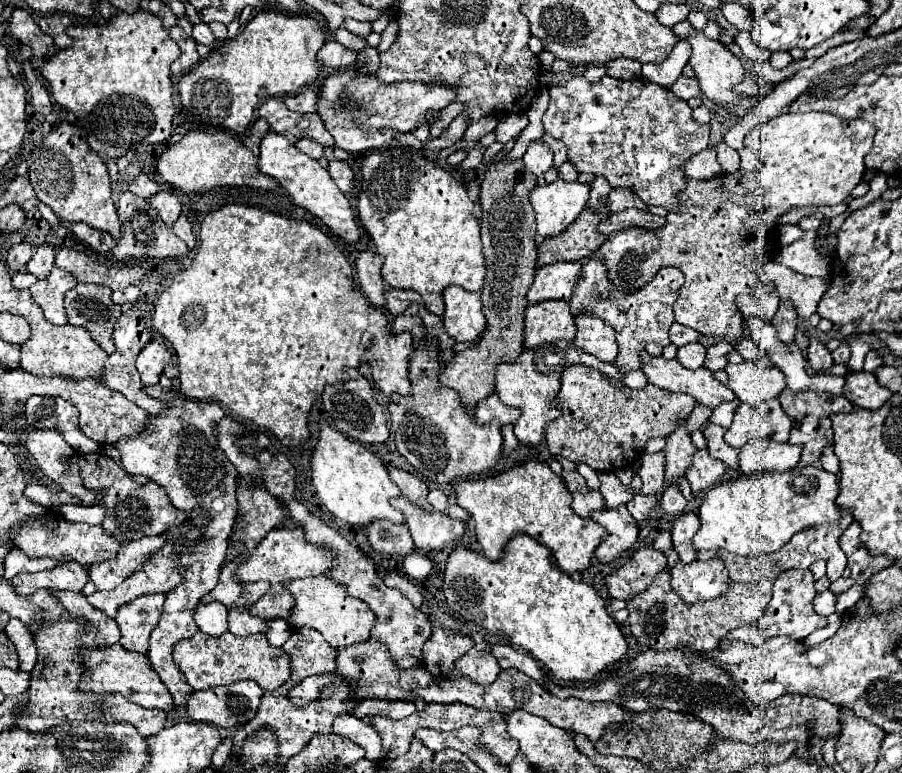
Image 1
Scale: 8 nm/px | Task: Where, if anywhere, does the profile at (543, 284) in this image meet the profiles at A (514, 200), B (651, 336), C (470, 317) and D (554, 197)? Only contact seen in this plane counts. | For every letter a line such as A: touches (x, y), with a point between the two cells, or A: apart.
A: touches (529, 287)
B: touches (576, 281)
C: apart
D: apart

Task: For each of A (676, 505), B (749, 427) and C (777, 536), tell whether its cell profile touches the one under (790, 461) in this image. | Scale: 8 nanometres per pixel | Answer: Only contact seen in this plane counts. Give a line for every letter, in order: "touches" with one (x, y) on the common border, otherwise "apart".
A: apart
B: touches (759, 438)
C: touches (770, 471)

